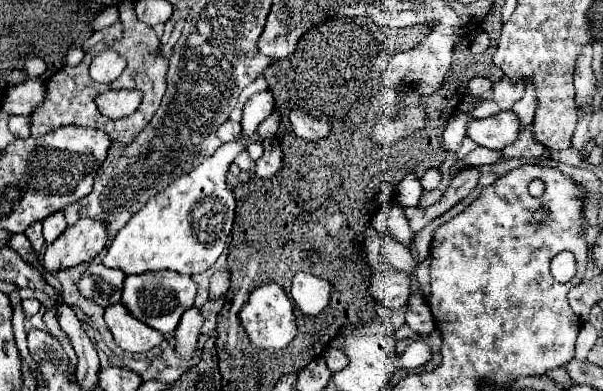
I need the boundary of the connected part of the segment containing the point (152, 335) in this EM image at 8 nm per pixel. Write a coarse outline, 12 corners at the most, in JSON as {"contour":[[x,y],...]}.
{"contour":[[122,303],[104,311],[104,321],[122,351],[144,353],[164,341]]}

